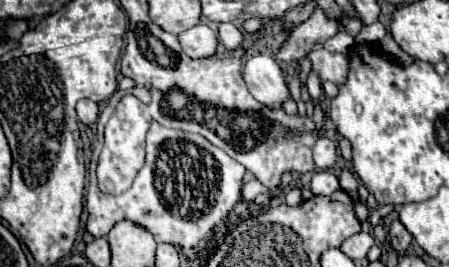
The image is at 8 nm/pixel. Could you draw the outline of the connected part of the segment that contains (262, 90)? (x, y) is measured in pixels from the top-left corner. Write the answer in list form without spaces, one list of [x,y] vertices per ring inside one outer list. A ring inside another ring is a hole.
[[[270,55],[250,57],[244,65],[242,75],[252,97],[264,105],[282,107],[290,97],[284,73]]]

